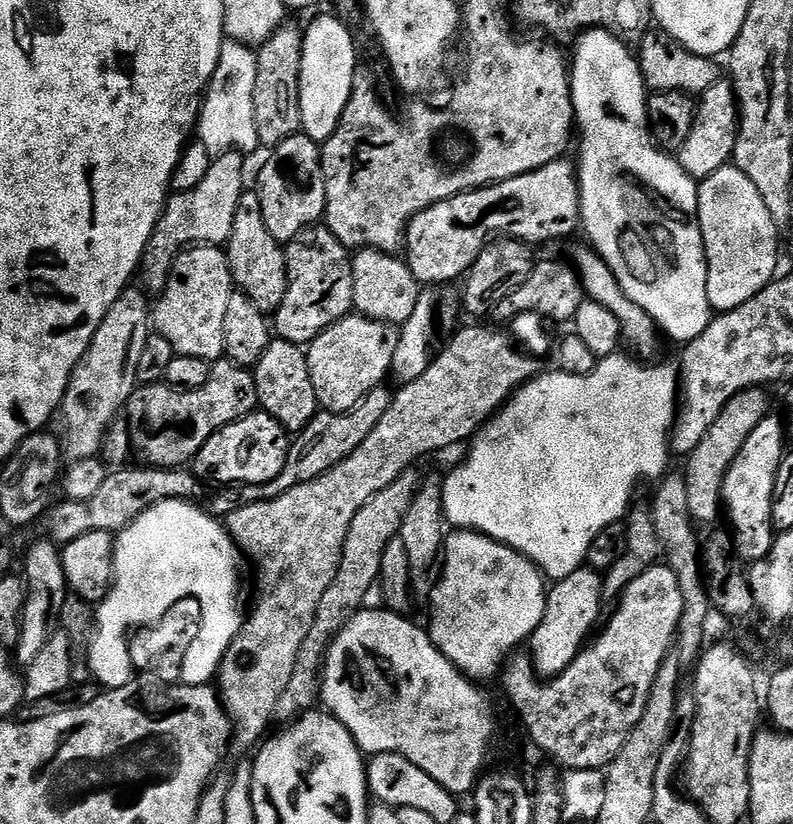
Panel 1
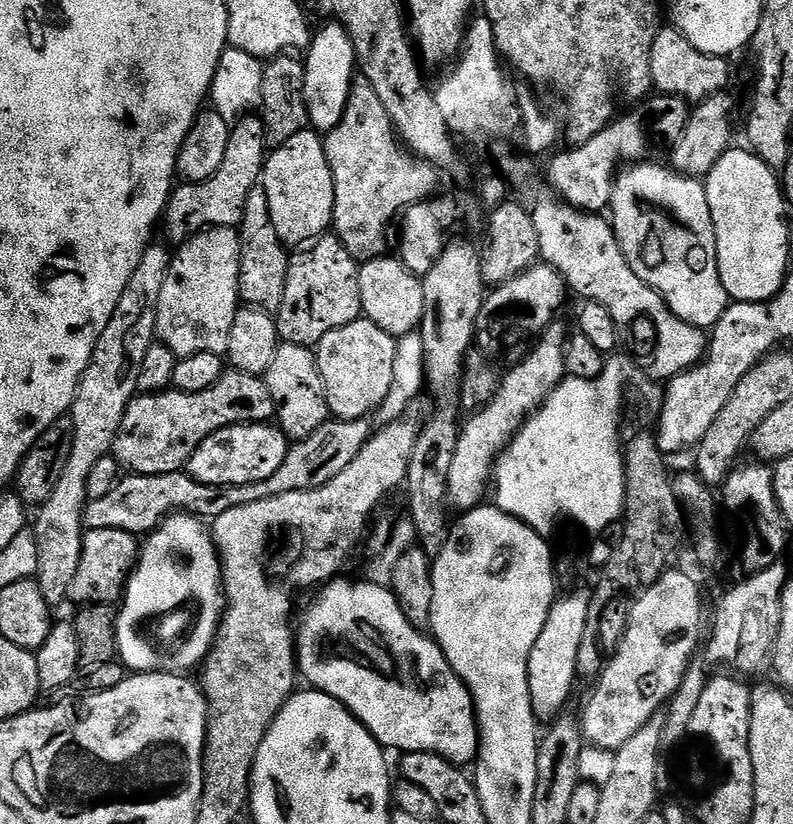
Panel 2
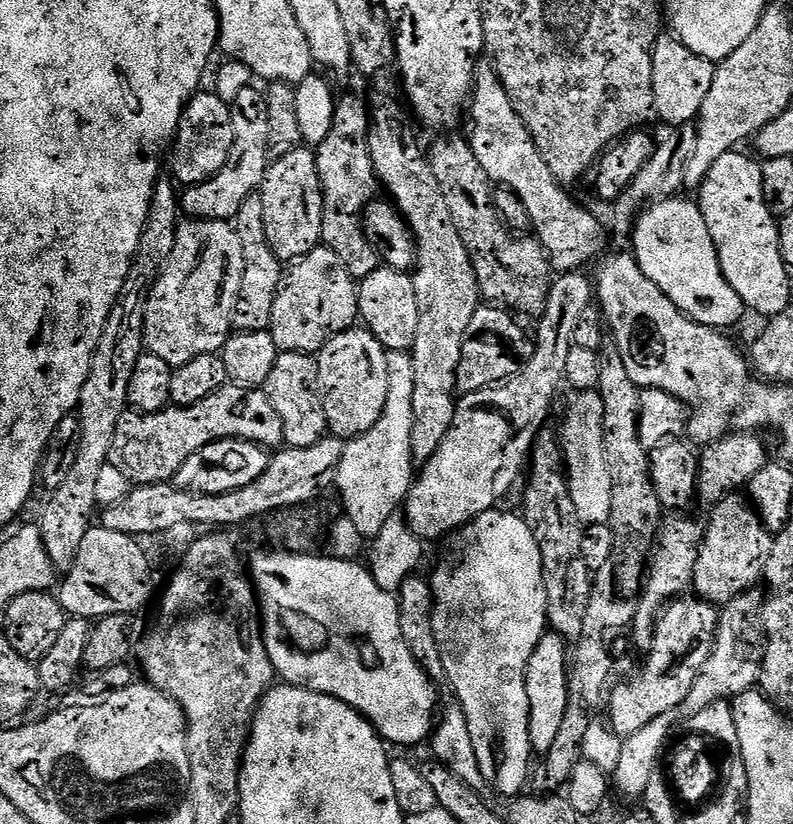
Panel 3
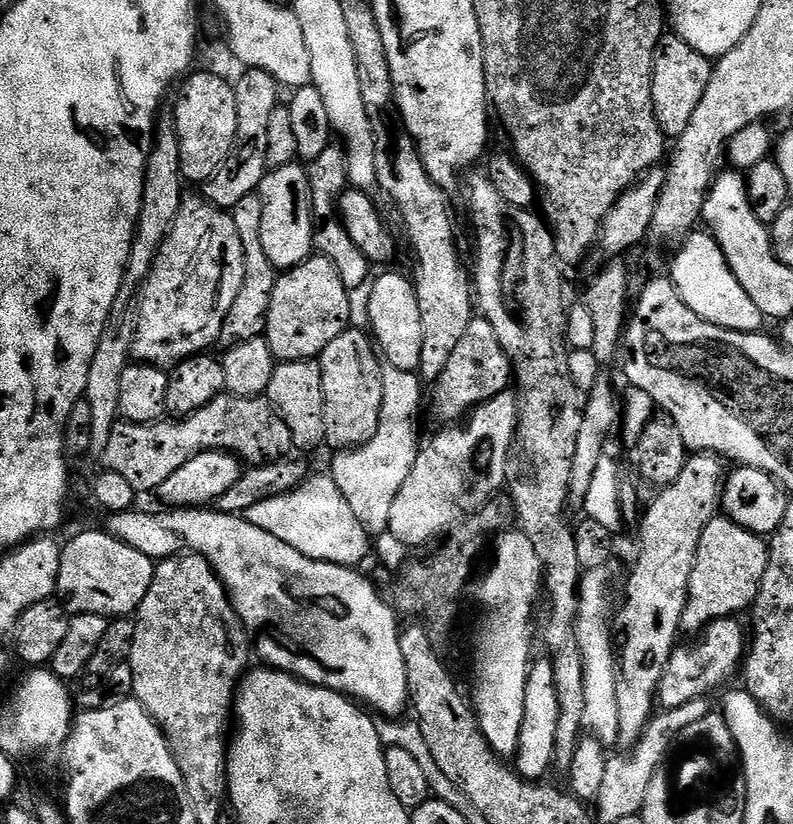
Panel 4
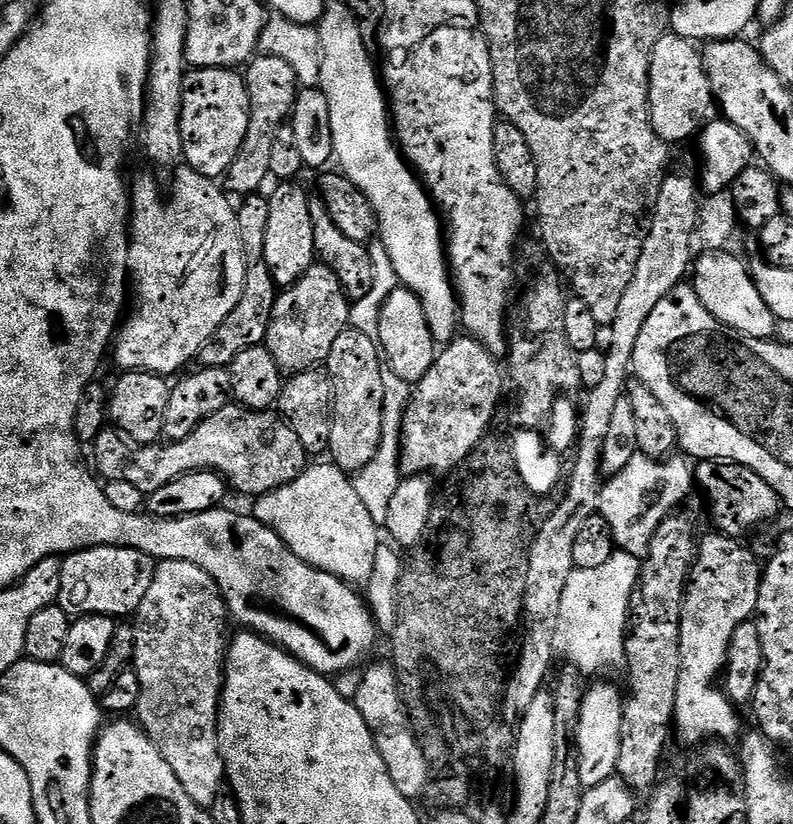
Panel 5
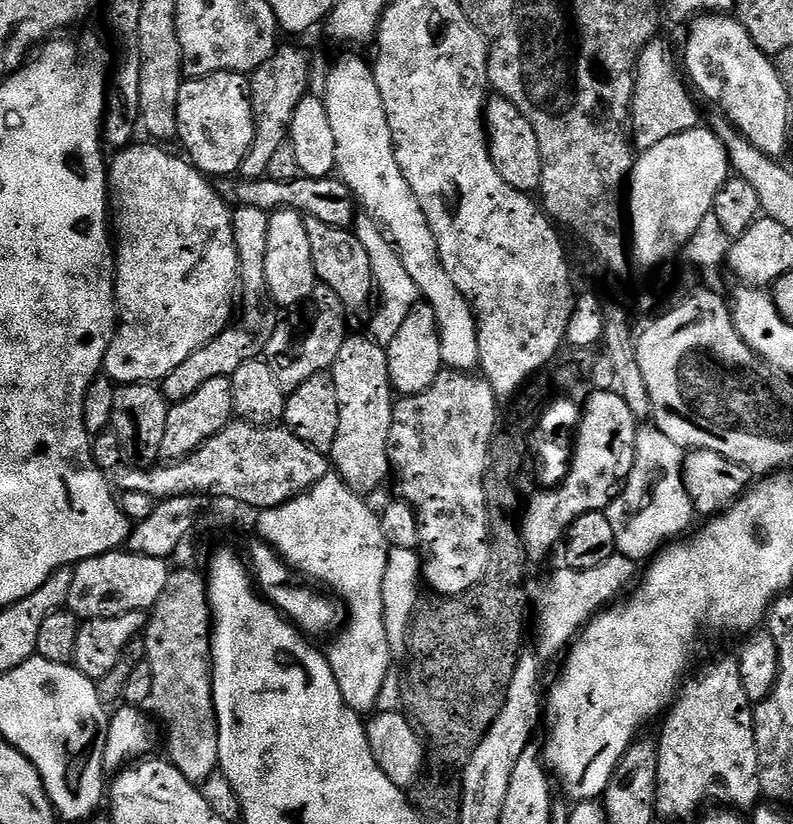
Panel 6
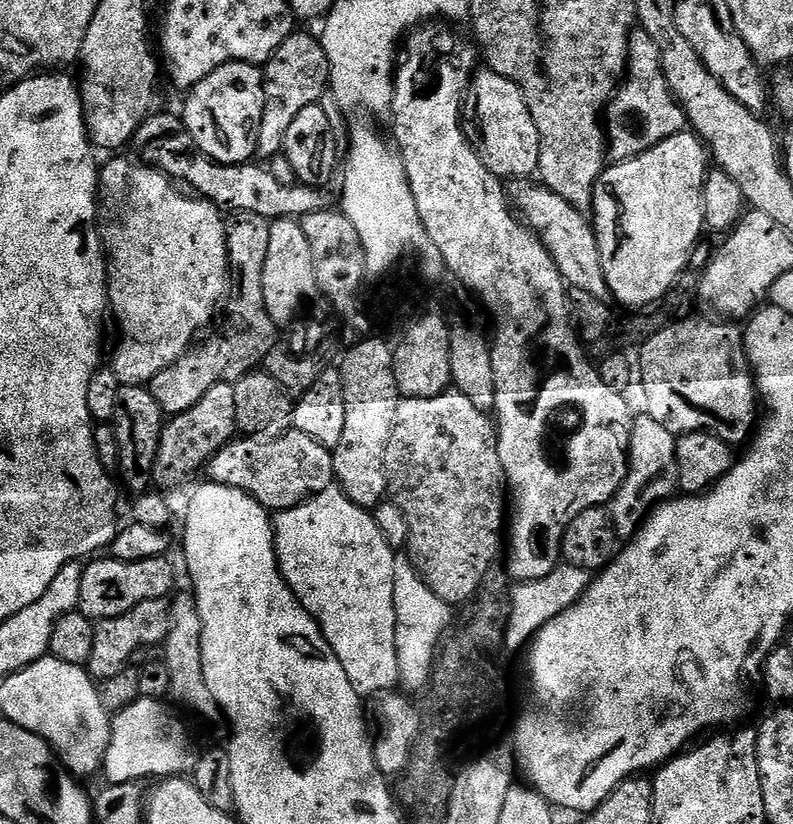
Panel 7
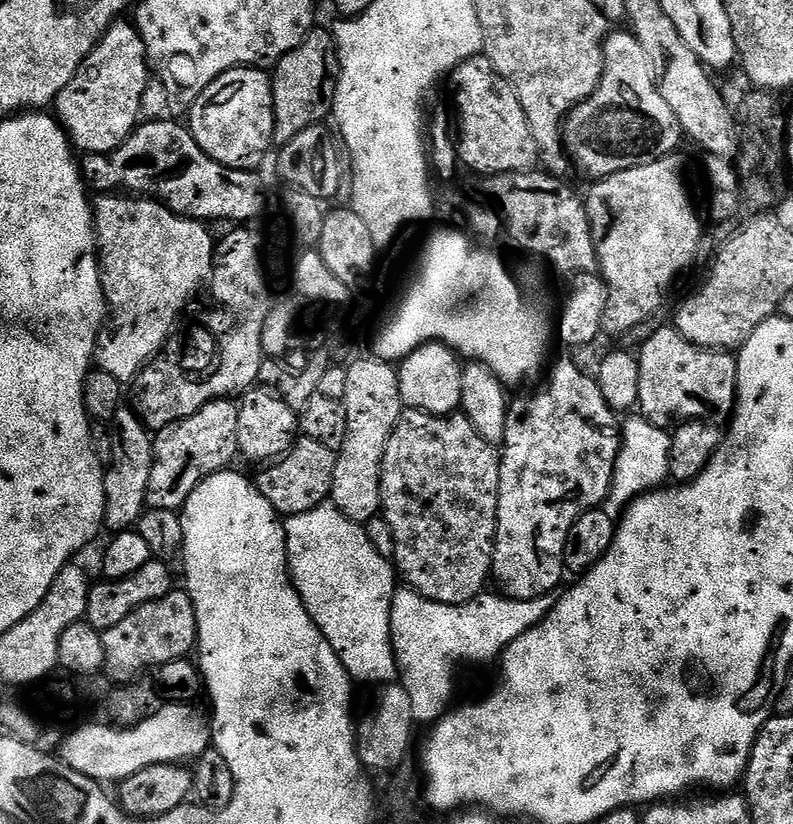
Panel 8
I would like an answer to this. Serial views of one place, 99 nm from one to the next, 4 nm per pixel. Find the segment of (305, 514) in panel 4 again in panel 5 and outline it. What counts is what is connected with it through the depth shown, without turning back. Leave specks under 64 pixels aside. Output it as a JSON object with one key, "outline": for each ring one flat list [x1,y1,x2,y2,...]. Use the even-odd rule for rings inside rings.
{"outline":[[324,462,305,468,297,480,283,484,277,492,259,497,253,503,256,505,250,508,251,515,275,530,278,538,282,538,302,562,326,574,334,574,347,584,367,585,374,574,374,560,382,546,381,529,362,504,349,473,334,463,320,463]]}

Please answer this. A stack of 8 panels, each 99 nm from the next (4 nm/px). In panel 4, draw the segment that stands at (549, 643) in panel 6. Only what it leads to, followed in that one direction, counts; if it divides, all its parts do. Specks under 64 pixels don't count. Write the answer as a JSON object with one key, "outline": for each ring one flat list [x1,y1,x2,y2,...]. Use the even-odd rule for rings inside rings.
{"outline":[[615,567,587,570,580,578,580,617,578,618,578,638,582,646,584,673,586,674,586,711,582,714,584,732,591,734,605,746,615,745,618,734,618,656,612,652,612,632,608,629,608,615,613,615,612,579]]}

